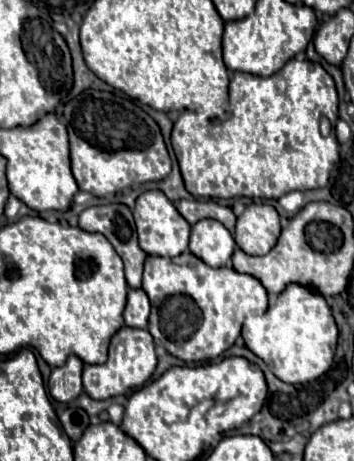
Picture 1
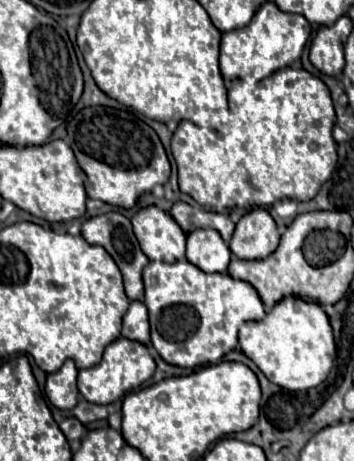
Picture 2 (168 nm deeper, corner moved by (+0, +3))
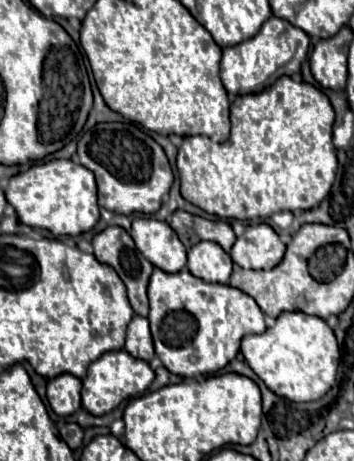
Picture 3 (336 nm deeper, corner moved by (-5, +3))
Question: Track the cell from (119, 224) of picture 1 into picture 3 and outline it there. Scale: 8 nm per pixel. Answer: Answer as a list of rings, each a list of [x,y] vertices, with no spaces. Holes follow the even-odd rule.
[[[106,227],[102,233],[98,233],[92,241],[94,245],[94,257],[104,263],[104,265],[110,265],[118,277],[122,279],[122,283],[126,285],[126,291],[128,291],[128,299],[130,299],[130,305],[134,307],[136,315],[142,315],[146,317],[148,315],[148,297],[146,297],[146,289],[148,289],[148,279],[150,279],[150,273],[154,271],[152,263],[146,261],[146,257],[142,257],[142,253],[134,247],[134,241],[132,237],[128,235],[128,231],[120,229],[120,227]]]

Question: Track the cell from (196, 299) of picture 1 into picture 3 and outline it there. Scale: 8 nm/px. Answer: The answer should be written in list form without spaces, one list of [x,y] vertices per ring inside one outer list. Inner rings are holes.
[[[154,269],[148,285],[150,299],[150,331],[154,349],[164,367],[180,377],[216,375],[238,355],[240,341],[246,333],[264,333],[264,313],[258,303],[230,287],[220,283],[206,283],[194,277],[188,269],[180,273],[164,273]]]

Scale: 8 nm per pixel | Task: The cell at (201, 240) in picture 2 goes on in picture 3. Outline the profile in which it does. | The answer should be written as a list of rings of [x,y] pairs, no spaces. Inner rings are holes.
[[[202,241],[188,251],[188,271],[206,283],[226,285],[232,273],[232,259],[218,243]]]

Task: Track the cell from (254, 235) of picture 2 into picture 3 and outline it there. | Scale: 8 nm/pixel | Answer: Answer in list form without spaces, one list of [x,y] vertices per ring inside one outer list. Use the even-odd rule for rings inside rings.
[[[250,225],[244,235],[236,239],[230,257],[242,269],[272,269],[284,257],[286,245],[280,241],[278,233],[266,225]]]

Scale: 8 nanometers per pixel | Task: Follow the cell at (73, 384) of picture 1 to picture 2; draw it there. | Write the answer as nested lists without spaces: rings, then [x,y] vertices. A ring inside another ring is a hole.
[[[71,359],[65,361],[59,371],[47,375],[45,393],[57,409],[73,409],[75,407],[75,403],[79,401],[77,367]]]

